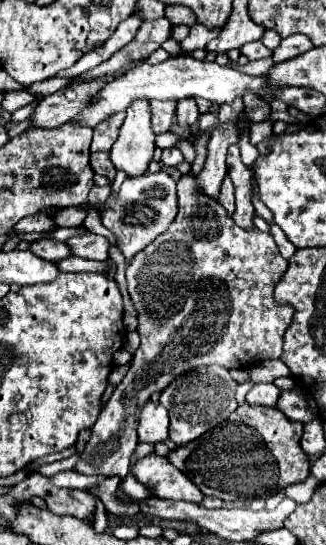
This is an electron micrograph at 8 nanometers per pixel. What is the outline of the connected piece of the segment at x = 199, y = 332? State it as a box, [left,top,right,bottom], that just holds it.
[74,174,294,476]

